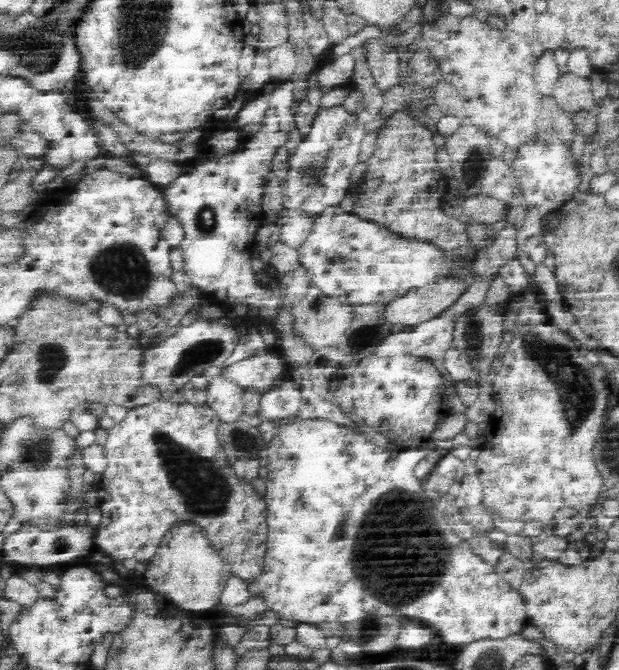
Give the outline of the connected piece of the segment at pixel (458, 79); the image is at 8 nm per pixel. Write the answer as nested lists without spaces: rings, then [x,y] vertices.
[[[430,13],[426,22],[422,24],[415,46],[428,47],[428,51],[438,58],[443,78],[458,88],[463,102],[466,102],[463,116],[470,119],[482,132],[492,132],[506,144],[507,148],[517,149],[523,142],[536,136],[534,128],[537,128],[536,112],[539,104],[538,96],[541,94],[534,80],[534,59],[522,36],[518,36],[508,28],[499,30],[488,26],[488,23],[479,21],[474,16],[460,18]]]

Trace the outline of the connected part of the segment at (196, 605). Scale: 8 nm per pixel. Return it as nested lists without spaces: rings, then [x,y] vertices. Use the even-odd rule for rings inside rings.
[[[193,522],[174,524],[161,538],[157,551],[147,565],[144,574],[144,580],[148,582],[146,586],[154,592],[166,594],[174,606],[188,612],[204,612],[218,606],[223,588],[230,578],[229,567],[222,555],[210,544],[204,530]]]

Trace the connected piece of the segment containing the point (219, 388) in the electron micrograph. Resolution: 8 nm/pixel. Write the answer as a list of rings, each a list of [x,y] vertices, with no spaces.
[[[226,368],[206,383],[206,405],[218,415],[223,424],[238,422],[244,414],[244,388],[225,376]]]

